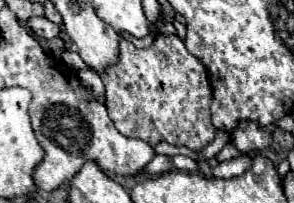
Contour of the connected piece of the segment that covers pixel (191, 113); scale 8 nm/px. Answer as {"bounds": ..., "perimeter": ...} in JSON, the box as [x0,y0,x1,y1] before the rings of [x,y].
{"bounds":[102,34,214,152],"perimeter":[[[158,34],[150,48],[138,50],[132,42],[120,40],[120,62],[110,66],[102,74],[106,86],[106,108],[108,116],[114,122],[116,130],[128,138],[138,138],[148,142],[150,146],[158,146],[160,142],[168,142],[172,146],[186,146],[192,152],[200,152],[214,140],[214,124],[210,118],[210,102],[212,88],[208,80],[208,72],[196,56],[192,56],[184,42],[174,34]]]}

